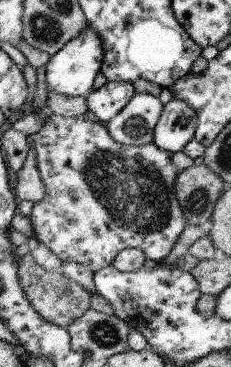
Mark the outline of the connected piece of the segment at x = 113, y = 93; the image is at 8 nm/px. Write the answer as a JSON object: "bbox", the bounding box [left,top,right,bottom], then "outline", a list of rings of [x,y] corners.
{"bbox":[85,82,134,124],"outline":[[[106,82],[85,96],[88,115],[105,124],[123,110],[133,95],[134,89],[129,83]]]}

